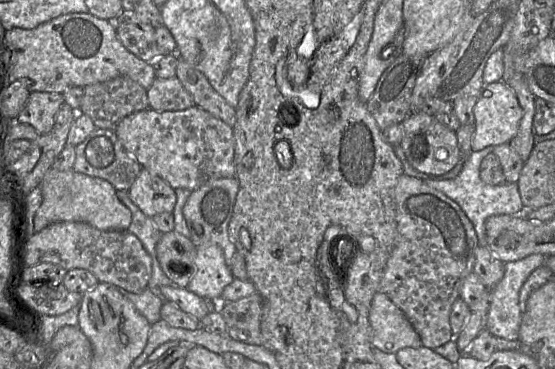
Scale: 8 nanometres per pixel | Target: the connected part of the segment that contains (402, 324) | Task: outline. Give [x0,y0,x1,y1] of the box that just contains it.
[369,292,421,353]

